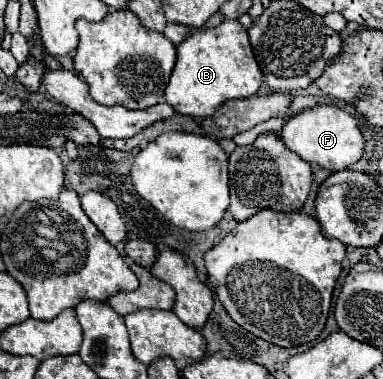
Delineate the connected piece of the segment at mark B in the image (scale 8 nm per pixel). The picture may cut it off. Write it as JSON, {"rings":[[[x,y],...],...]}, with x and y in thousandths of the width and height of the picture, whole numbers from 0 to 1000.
{"rings":[[[585,50],[554,77],[501,77],[460,129],[465,156],[428,251],[460,298],[543,309],[595,261],[642,261],[668,251],[684,219],[684,187],[663,156],[648,87],[616,50]]]}

